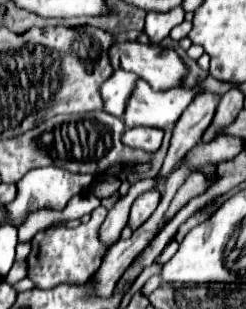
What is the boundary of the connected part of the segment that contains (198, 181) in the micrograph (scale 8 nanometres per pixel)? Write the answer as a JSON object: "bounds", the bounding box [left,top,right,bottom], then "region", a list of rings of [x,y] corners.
{"bounds":[168,173,212,221],"region":[[[200,173],[190,175],[190,177],[186,179],[186,183],[178,189],[178,193],[176,193],[176,197],[174,197],[172,205],[170,205],[168,221],[170,221],[170,219],[180,211],[180,207],[182,207],[182,205],[186,205],[192,197],[196,197],[196,195],[204,193],[204,191],[210,187],[210,183],[212,183],[212,181],[206,181],[206,179],[204,179],[204,175],[200,175]]]}

